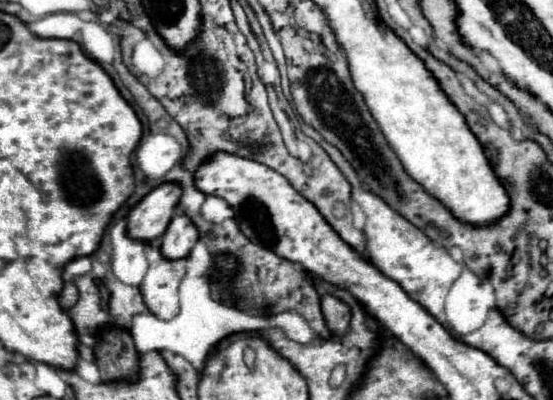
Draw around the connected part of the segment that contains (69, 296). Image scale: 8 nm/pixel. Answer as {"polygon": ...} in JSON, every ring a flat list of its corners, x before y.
{"polygon":[[66,282,62,292,60,292,60,306,64,310,68,310,68,308,72,308,76,304,76,300,78,300,78,290,76,290,74,282]]}

